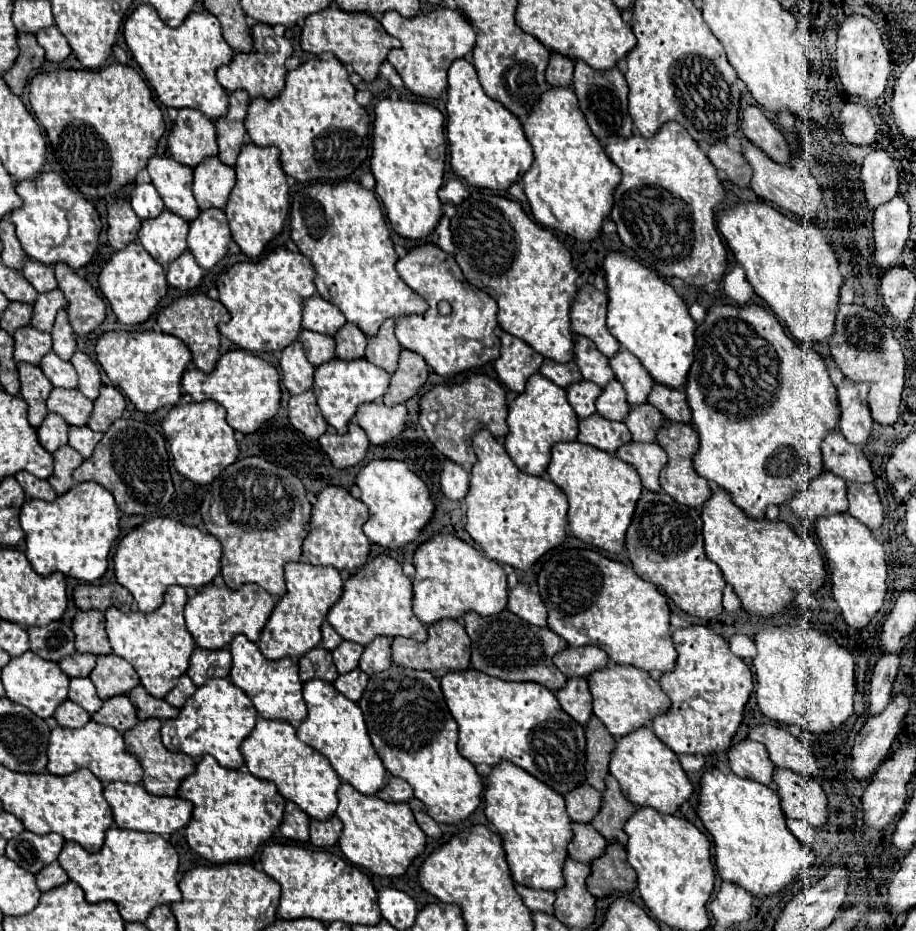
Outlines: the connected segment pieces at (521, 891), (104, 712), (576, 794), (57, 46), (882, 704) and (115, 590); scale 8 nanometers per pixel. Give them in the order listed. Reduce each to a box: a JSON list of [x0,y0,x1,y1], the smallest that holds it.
[[516,885,556,915],[92,697,138,733],[564,783,602,823],[36,25,72,63],[870,655,900,715],[74,585,130,611]]

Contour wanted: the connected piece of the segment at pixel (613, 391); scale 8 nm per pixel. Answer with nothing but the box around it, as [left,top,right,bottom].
[596,381,630,421]

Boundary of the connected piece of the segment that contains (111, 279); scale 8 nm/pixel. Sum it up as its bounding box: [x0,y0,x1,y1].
[98,243,168,325]

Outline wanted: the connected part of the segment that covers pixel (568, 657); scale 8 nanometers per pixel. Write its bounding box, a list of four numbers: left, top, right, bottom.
[554,647,608,677]

